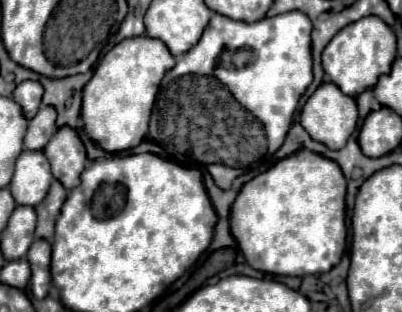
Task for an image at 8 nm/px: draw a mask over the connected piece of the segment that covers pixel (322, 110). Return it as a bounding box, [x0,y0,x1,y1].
[301,82,357,150]

